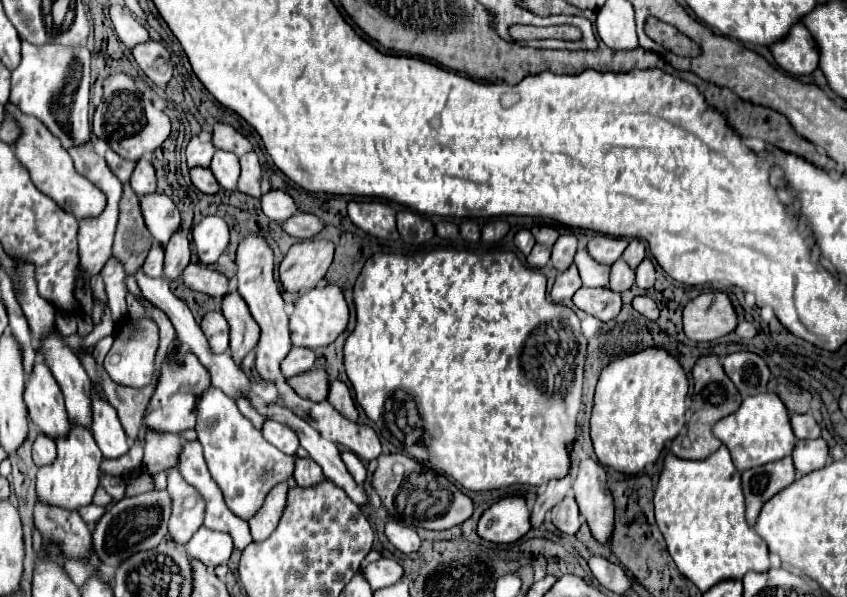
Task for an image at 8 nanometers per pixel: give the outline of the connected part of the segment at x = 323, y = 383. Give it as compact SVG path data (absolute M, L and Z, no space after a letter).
M313 369L305 375L297 375L291 381L287 381L301 397L309 397L315 401L327 401L331 379L325 369Z

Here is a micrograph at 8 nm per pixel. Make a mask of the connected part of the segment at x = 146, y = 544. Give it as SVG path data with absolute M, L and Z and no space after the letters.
M153 489L143 495L123 497L121 501L117 501L93 527L93 549L101 565L117 569L131 555L157 547L167 535L171 505L173 501L171 495L167 495L167 489Z

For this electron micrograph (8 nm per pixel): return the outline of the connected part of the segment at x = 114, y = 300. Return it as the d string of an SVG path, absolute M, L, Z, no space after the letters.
M109 259L109 265L105 265L101 269L101 277L103 277L103 283L105 283L107 305L111 309L113 323L119 323L127 313L125 297L127 297L129 289L125 285L125 269L117 259Z

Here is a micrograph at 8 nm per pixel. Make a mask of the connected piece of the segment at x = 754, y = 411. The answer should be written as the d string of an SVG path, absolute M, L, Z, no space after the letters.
M761 393L761 395L745 397L741 407L735 413L723 417L721 421L713 425L713 433L721 443L727 445L737 471L753 469L769 461L779 461L791 455L797 441L791 431L785 405L775 393Z

